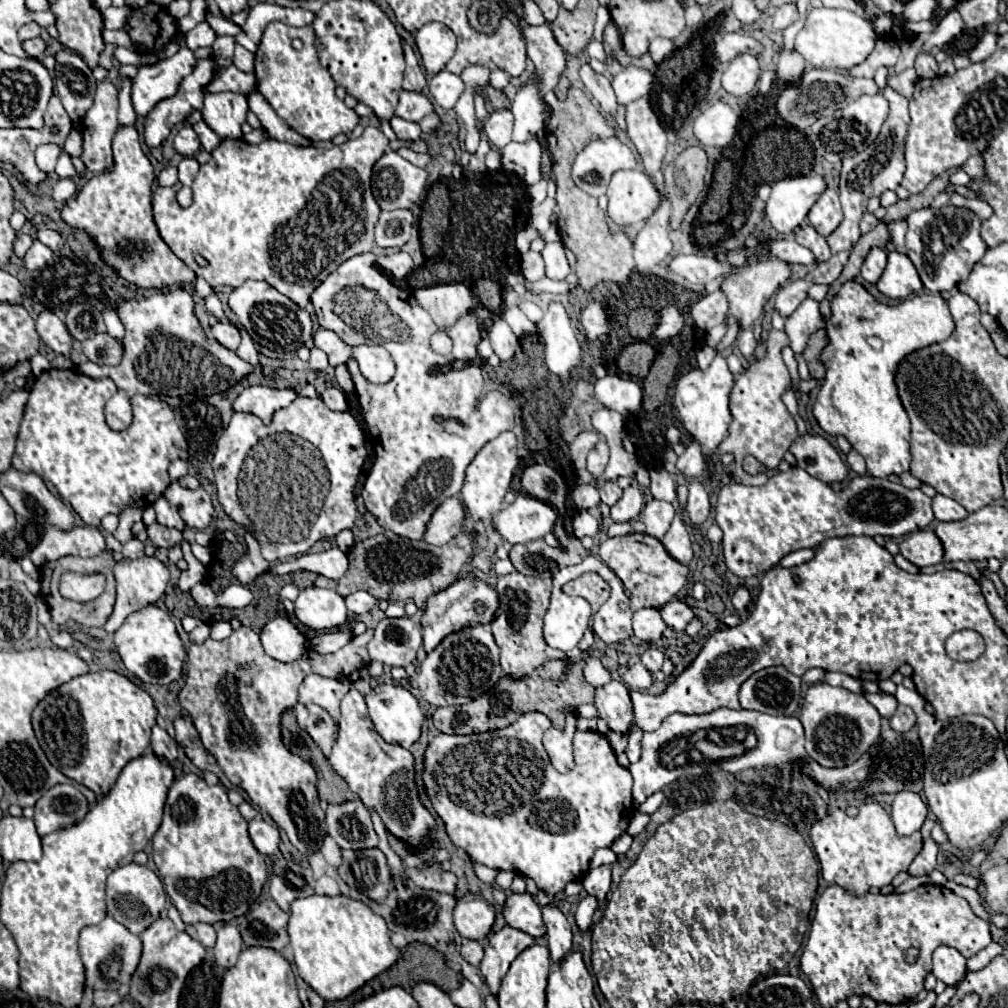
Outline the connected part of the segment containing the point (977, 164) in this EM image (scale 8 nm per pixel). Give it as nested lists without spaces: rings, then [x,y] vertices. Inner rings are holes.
[[[971,155],[959,169],[963,169],[965,173],[969,173],[971,177],[981,177],[981,175],[985,173],[985,169],[983,169],[983,159],[977,157],[977,155]]]

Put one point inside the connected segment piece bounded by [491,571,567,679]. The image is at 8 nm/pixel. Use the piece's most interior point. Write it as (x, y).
(518, 629)

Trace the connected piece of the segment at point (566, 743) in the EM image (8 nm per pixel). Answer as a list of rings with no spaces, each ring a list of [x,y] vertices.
[[[573,711],[565,713],[565,731],[555,731],[555,733],[545,733],[543,735],[543,745],[545,751],[553,763],[553,767],[559,773],[567,773],[573,769],[573,735],[577,729],[577,715]]]

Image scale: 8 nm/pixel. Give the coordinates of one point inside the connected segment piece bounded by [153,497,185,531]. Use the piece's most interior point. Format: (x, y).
(166, 516)

